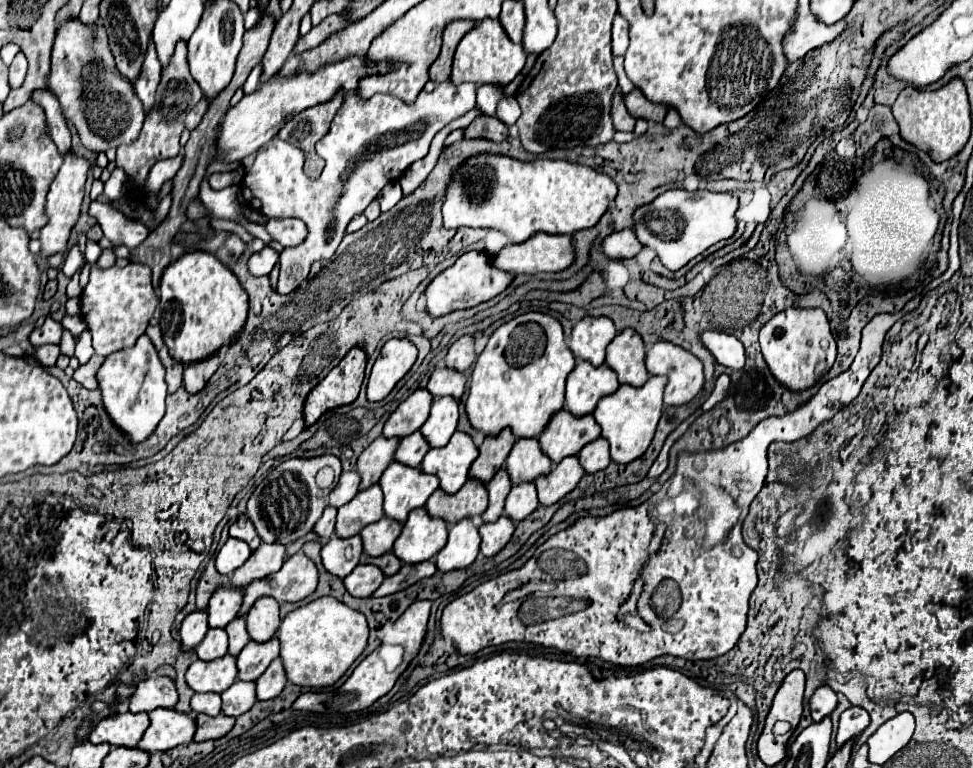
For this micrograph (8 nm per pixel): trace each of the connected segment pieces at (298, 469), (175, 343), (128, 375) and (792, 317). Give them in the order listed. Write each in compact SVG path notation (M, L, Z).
M321 455L315 459L287 459L257 485L253 495L247 501L247 517L255 525L255 531L263 543L281 543L289 545L299 537L307 535L321 513L327 507L327 497L331 489L319 489L315 483L315 475L321 467L329 465L337 479L341 475L341 461L333 455Z
M193 251L165 269L159 287L159 311L159 327L169 355L183 365L191 365L213 357L219 349L239 339L247 319L249 299L231 269L223 267L215 255Z
M141 335L139 341L129 347L121 349L119 353L107 355L103 365L97 371L97 383L101 389L103 407L115 423L115 427L127 437L131 445L143 443L159 425L165 415L165 367L147 335Z
M791 307L777 313L761 329L759 345L775 381L779 381L779 385L791 391L811 389L833 367L835 357L837 357L835 339L833 339L833 333L829 329L829 321L823 309Z

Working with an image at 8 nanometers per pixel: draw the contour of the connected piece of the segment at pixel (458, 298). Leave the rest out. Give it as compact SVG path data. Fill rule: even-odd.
M469 251L465 255L461 255L455 265L451 265L449 269L445 269L443 273L439 273L427 287L425 297L427 297L427 311L433 317L441 317L447 315L451 311L457 309L469 309L475 307L483 301L493 299L495 295L503 293L511 281L515 279L515 273L507 273L507 271L499 271L491 265L491 255L483 253L483 251Z

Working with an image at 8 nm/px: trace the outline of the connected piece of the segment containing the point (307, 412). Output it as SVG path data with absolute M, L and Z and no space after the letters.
M351 349L341 363L307 395L303 405L305 427L311 427L325 411L349 405L357 399L365 377L367 355L363 349Z

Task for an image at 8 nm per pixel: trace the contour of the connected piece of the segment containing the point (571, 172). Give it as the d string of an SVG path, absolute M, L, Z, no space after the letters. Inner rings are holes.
M477 155L463 163L447 189L443 203L445 227L487 227L507 233L515 243L535 233L573 235L597 225L617 197L617 185L607 173L569 161L521 163L511 157Z

